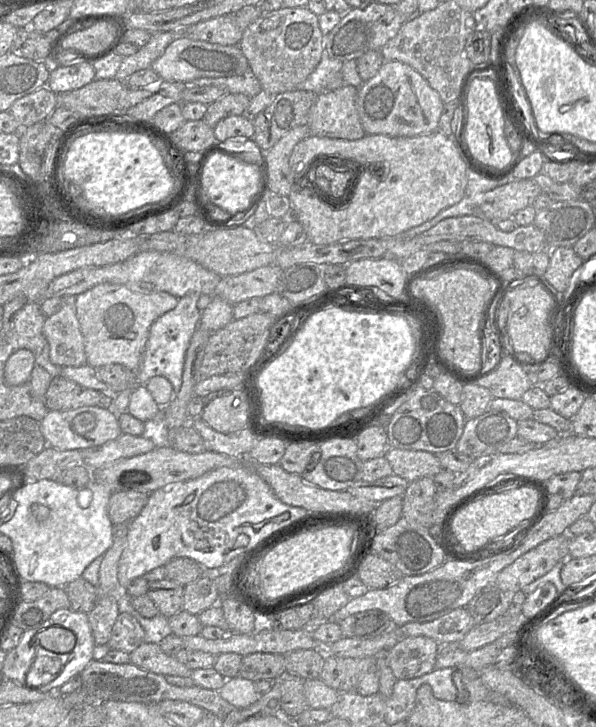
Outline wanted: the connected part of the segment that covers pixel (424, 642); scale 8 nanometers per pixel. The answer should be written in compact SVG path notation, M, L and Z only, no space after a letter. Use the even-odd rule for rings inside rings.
M426 636L402 638L388 653L388 666L397 680L409 680L435 669L439 644Z

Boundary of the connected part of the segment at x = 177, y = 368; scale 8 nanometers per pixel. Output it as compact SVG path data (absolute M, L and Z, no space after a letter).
M194 292L179 298L174 309L166 312L153 322L137 374L139 384L145 384L154 376L164 376L172 384L174 396L179 392L182 385L186 351L201 318L201 311L197 307L200 295L201 293Z

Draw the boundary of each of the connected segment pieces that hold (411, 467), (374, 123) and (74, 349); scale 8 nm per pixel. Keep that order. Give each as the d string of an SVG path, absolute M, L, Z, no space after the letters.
M391 448L384 457L390 463L393 474L409 483L422 477L433 478L442 470L437 456L426 451Z
M384 61L378 73L358 88L357 110L366 134L414 137L432 133L438 130L444 105L427 80L400 61Z
M62 297L61 308L47 317L43 324L43 334L49 344L49 359L60 367L86 364L83 336L76 316L75 297Z

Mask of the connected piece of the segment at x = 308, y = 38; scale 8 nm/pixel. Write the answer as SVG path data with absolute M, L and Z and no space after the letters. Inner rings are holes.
M282 7L262 13L243 31L239 47L263 91L279 94L294 90L315 70L324 52L318 18L307 7Z

